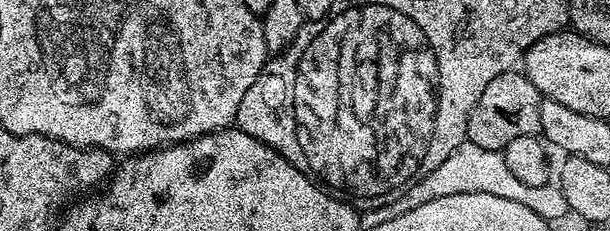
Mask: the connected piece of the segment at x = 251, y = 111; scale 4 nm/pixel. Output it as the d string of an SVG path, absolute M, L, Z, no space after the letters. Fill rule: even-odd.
M320 20L303 21L300 32L296 32L296 36L286 45L286 49L275 53L267 61L266 69L260 72L260 76L256 76L252 88L248 88L248 92L244 92L244 100L240 100L240 108L234 117L237 129L260 140L268 148L280 152L280 156L284 156L284 160L288 160L292 165L295 166L297 162L300 162L300 168L304 166L306 160L304 160L302 150L298 148L300 142L294 136L292 120L290 120L292 72L294 72L294 64L298 60L300 50L306 46L306 38L312 36L312 32L316 32L318 28L320 28ZM298 156L302 156L302 158L298 158Z

